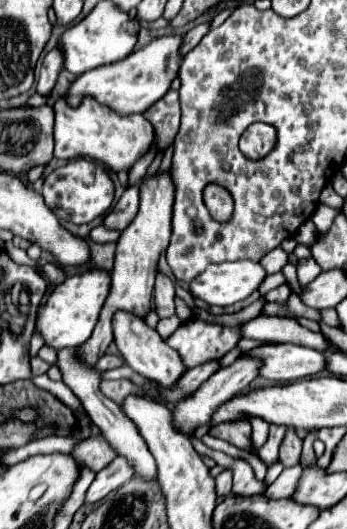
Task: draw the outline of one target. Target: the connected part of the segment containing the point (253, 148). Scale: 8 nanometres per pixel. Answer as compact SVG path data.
M252 123L240 137L240 151L246 159L264 159L276 145L276 129L268 123Z

